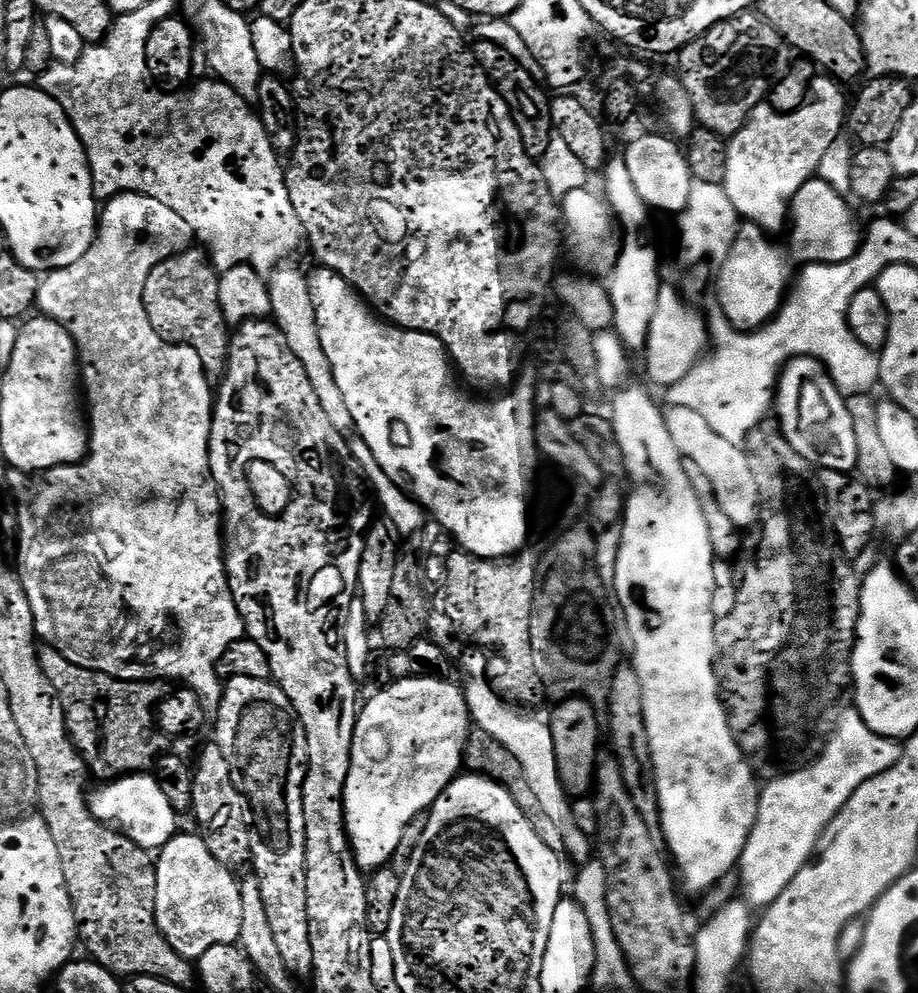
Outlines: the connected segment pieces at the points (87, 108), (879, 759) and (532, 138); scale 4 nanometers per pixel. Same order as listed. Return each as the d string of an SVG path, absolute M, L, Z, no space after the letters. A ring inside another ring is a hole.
M116 22L113 23L111 31L108 32L102 42L96 42L85 47L84 57L78 62L73 64L53 63L51 68L39 73L38 86L43 92L50 94L59 102L64 113L68 115L68 120L74 126L74 130L88 155L92 189L97 201L107 202L120 192L137 192L138 194L146 194L150 198L158 198L158 202L166 202L166 206L170 206L170 210L174 210L174 214L178 214L178 218L182 218L182 222L186 222L186 226L190 226L193 237L207 249L217 269L233 268L239 264L251 264L253 266L276 264L283 256L298 251L300 243L303 245L306 240L302 222L298 222L298 214L294 211L294 202L290 202L290 190L284 181L286 172L282 164L280 168L281 157L272 149L272 143L266 134L264 124L254 111L253 105L249 101L243 100L228 84L215 78L207 79L201 84L193 83L187 89L189 92L185 94L184 100L180 100L176 104L174 97L159 92L159 90L164 90L150 82L148 67L146 66L146 50L143 43L136 41L135 44L134 41L128 40L127 26Z
M848 710L815 760L769 779L772 781L765 783L760 793L758 818L738 865L740 880L744 883L743 899L756 910L774 903L778 894L794 882L798 870L812 859L828 823L846 806L850 794L854 794L862 782L890 770L890 766L898 762L901 751L895 739L870 730L859 712Z
M476 40L474 51L476 61L482 66L482 70L488 75L492 85L500 91L504 101L508 103L508 107L512 109L526 150L533 158L544 157L550 138L554 135L552 119L550 118L552 105L549 93L544 93L543 86L532 77L531 67L518 63L514 54L510 54L510 50L506 50L489 40Z

